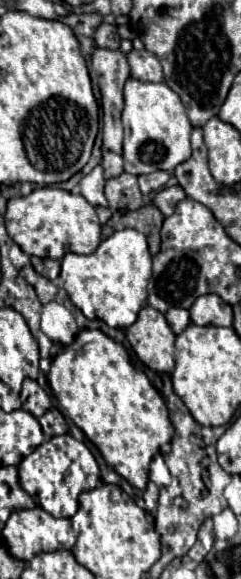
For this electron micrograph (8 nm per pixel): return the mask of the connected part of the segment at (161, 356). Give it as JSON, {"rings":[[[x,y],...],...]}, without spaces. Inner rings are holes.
{"rings":[[[151,305],[139,311],[137,321],[127,329],[127,339],[137,357],[157,373],[171,373],[175,367],[175,333]]]}

